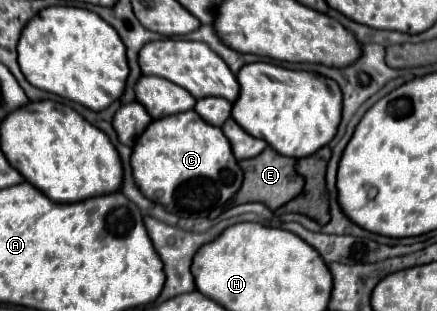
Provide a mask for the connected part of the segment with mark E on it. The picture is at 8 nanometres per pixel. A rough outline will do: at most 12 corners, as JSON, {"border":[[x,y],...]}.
{"border":[[272,147],[238,161],[244,171],[230,203],[272,211],[294,199],[304,179],[294,159]]}

